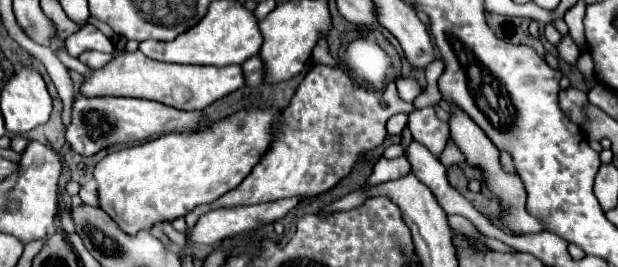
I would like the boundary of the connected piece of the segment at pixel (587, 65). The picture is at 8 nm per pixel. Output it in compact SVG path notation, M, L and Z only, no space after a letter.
M582 53L576 67L585 79L589 79L594 72L594 63L590 53Z

